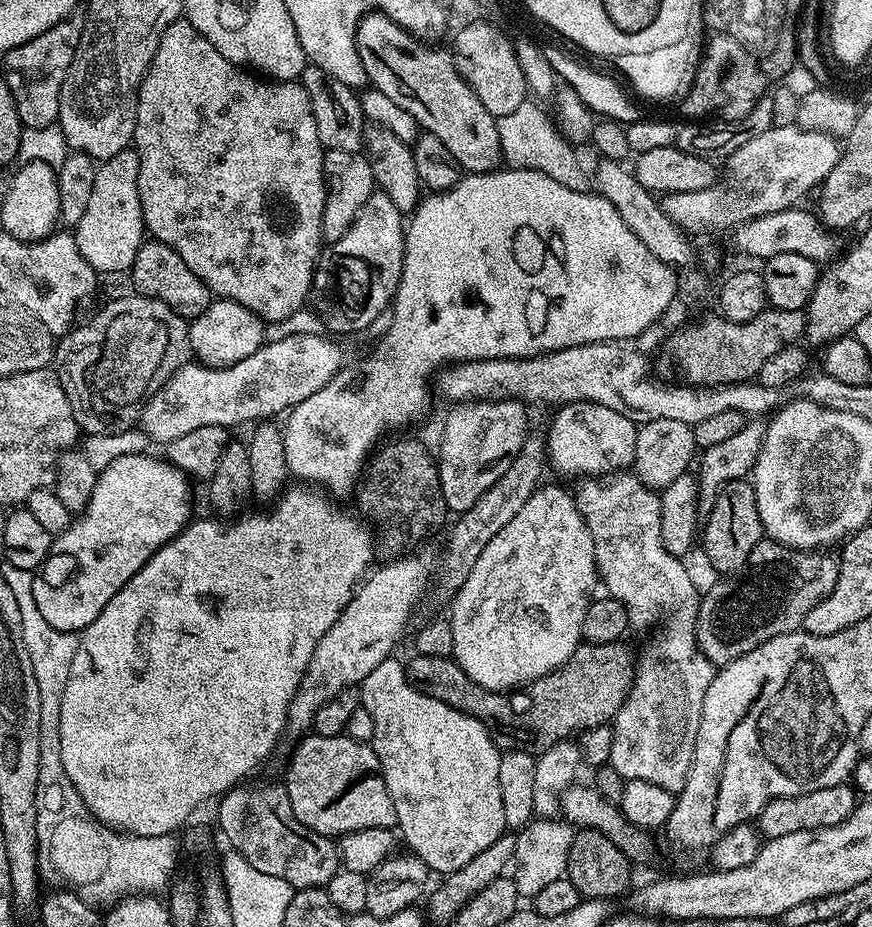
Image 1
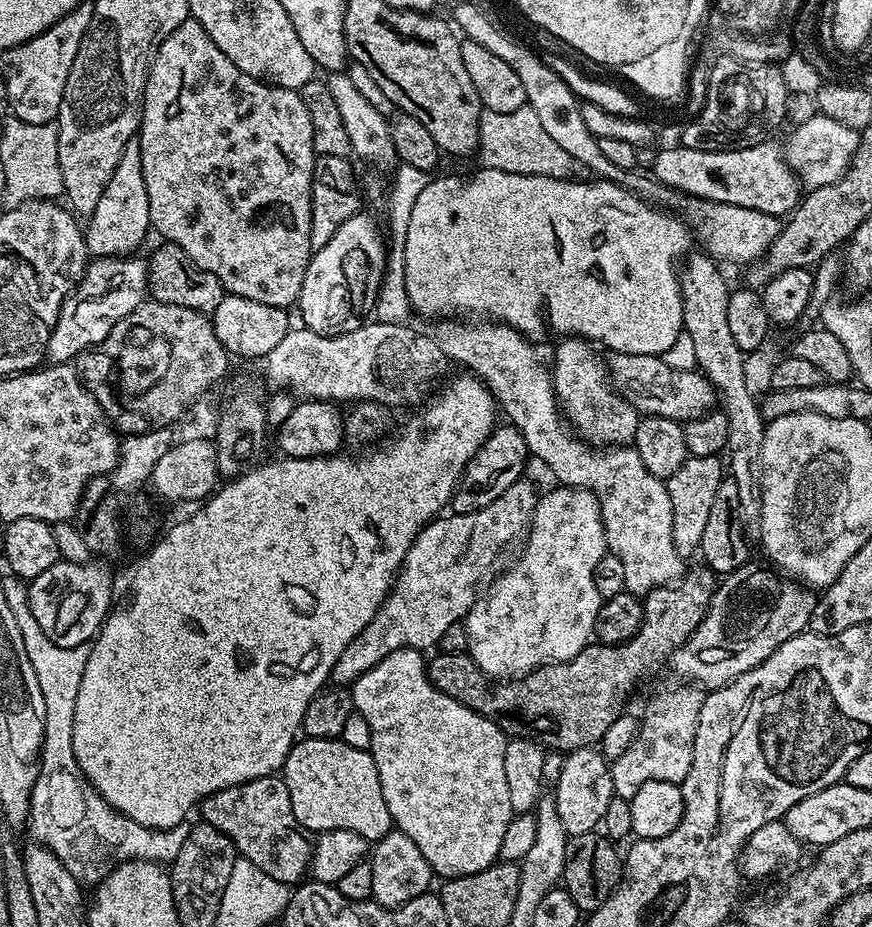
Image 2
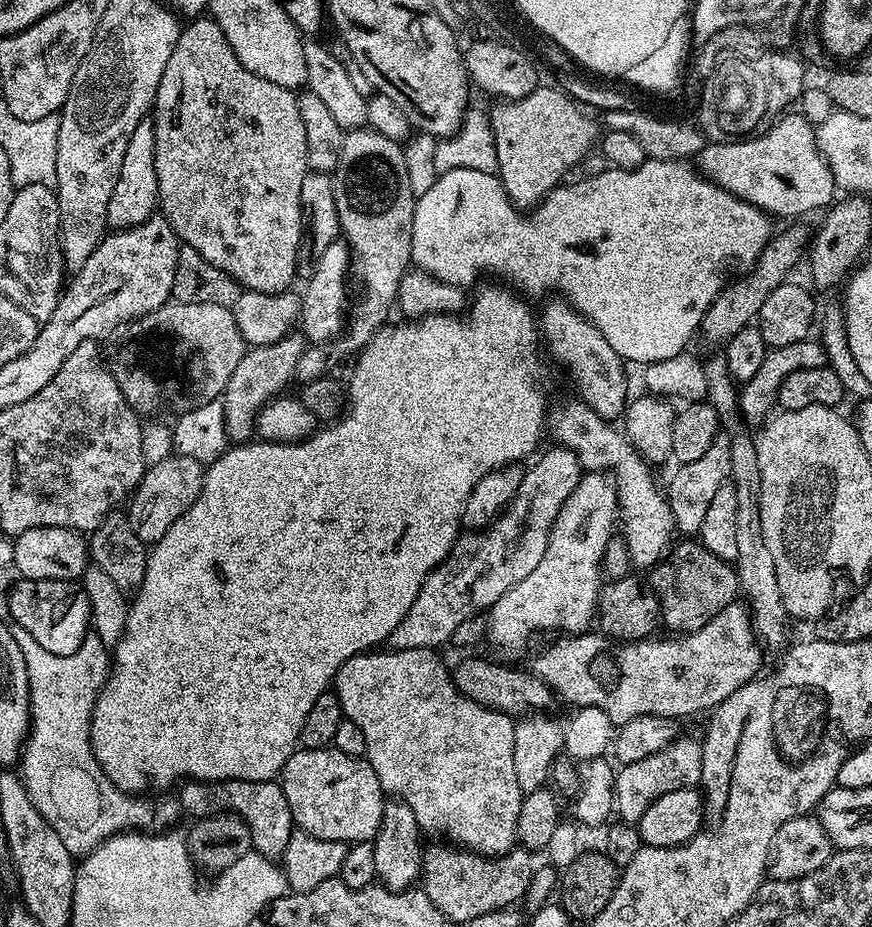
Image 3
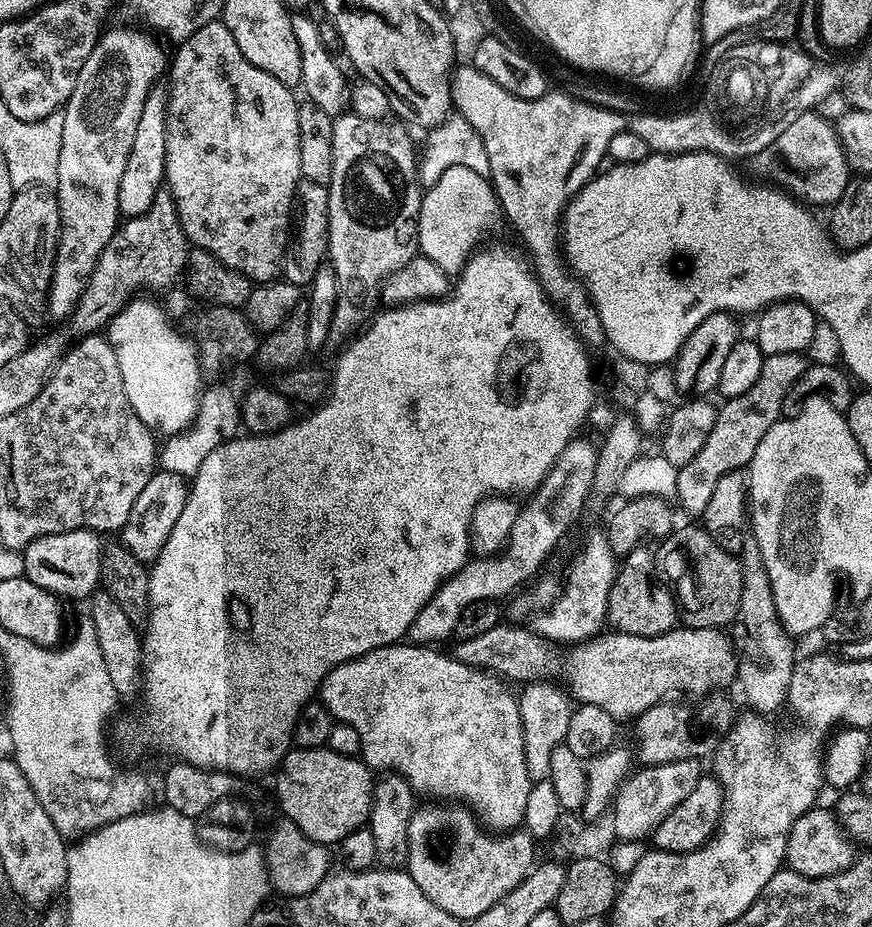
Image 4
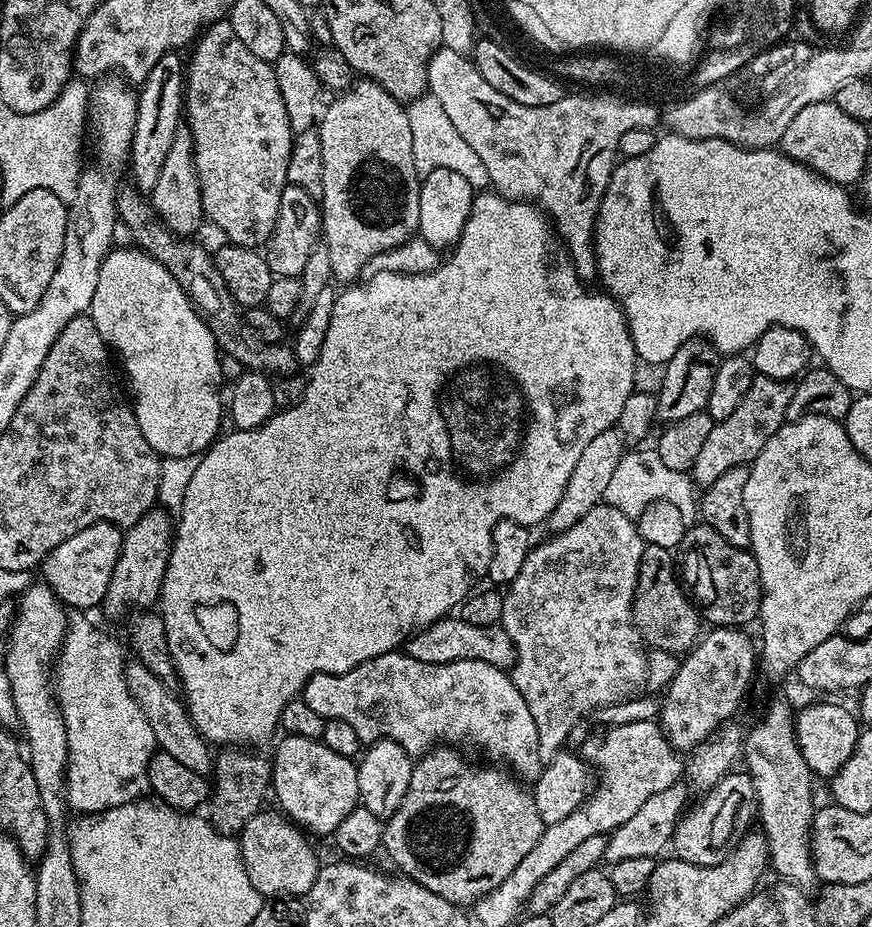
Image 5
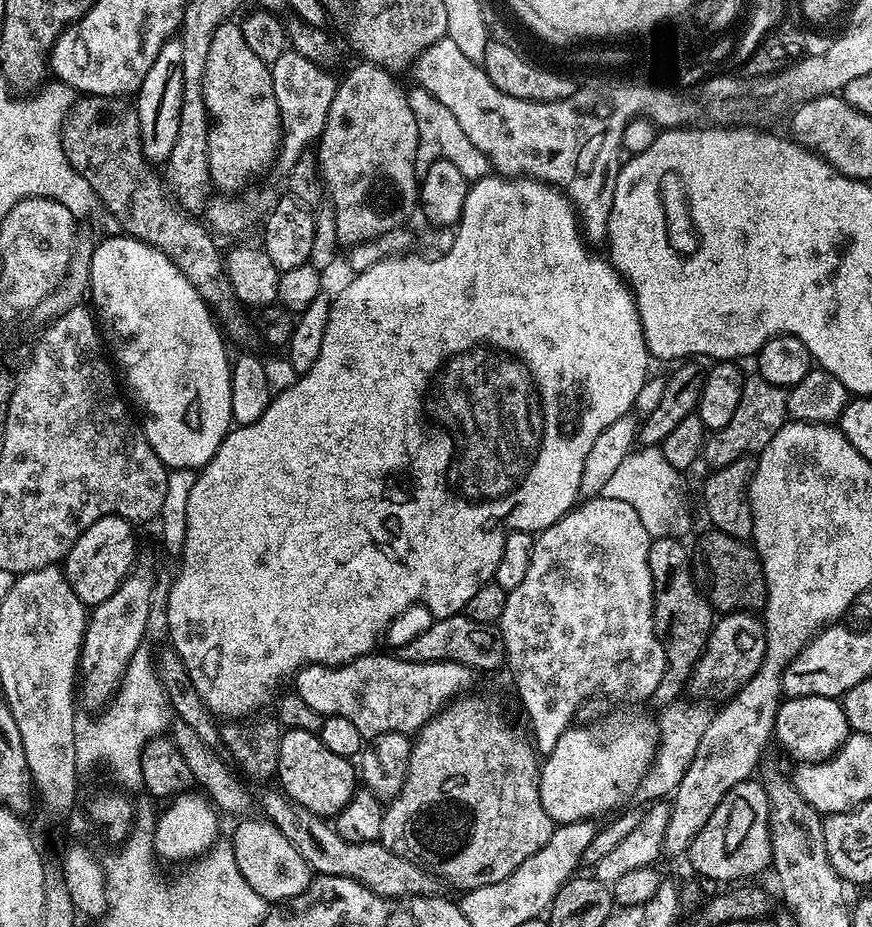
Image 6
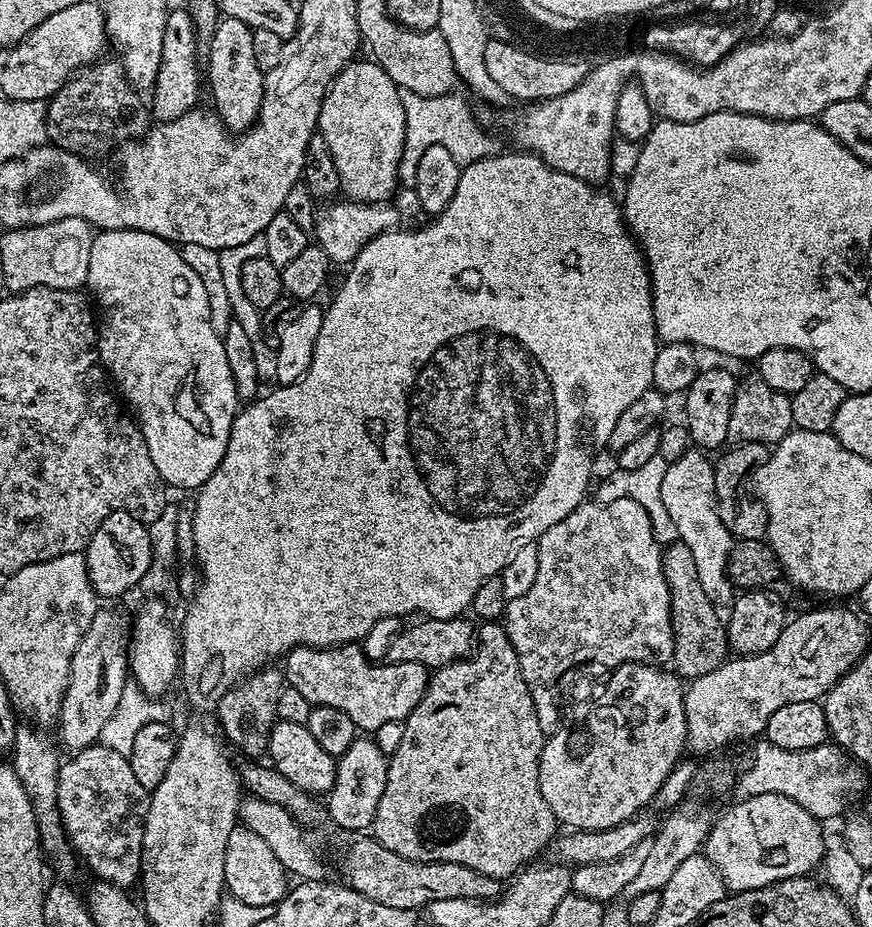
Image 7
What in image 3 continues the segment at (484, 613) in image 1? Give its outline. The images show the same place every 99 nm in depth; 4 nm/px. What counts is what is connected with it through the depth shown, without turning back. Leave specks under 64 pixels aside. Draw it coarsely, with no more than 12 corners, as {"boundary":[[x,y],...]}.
{"boundary":[[585,471],[542,562],[487,609],[487,643],[589,631],[615,479]]}

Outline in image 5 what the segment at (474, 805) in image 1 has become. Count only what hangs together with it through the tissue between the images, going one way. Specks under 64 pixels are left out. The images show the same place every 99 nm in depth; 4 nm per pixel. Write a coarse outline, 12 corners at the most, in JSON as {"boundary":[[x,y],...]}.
{"boundary":[[382,654],[302,699],[361,745],[477,748],[545,766],[518,686],[490,662]]}

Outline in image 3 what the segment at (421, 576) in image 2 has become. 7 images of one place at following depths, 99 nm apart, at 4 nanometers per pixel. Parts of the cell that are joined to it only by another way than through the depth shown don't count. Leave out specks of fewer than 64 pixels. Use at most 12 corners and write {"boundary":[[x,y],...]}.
{"boundary":[[531,461],[503,513],[465,531],[392,632],[436,650],[542,562],[582,475]]}

